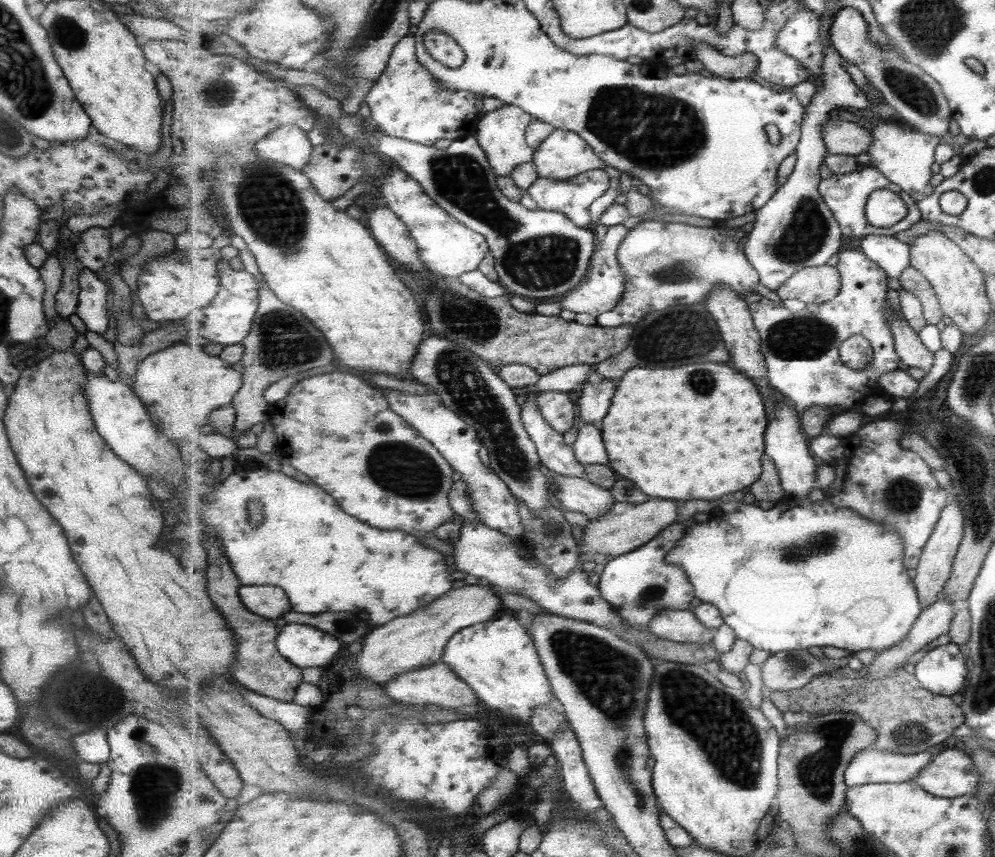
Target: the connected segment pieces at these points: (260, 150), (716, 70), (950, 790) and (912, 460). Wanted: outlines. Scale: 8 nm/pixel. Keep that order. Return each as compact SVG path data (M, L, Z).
M287 124L270 132L255 143L253 148L263 160L287 164L300 171L311 161L314 150L307 132L295 124Z
M706 42L693 48L690 55L692 58L700 60L704 64L704 68L713 75L735 80L755 76L759 66L759 57L755 54L727 56Z
M946 749L933 756L932 762L928 764L919 776L914 780L927 792L943 798L957 798L965 795L975 795L979 792L979 771L972 757L963 750Z
M877 420L861 427L851 442L851 446L858 443L853 456L846 464L835 466L835 482L824 492L826 500L836 507L853 509L876 523L892 527L901 524L897 530L906 546L906 568L917 570L927 541L952 496L939 486L925 459L902 444L903 434L907 434L907 430L895 420Z

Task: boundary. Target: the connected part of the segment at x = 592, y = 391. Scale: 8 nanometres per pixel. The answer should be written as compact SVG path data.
M605 378L597 384L585 383L581 391L583 396L580 396L576 403L581 423L603 428L603 420L609 412L613 396L615 396L613 380Z

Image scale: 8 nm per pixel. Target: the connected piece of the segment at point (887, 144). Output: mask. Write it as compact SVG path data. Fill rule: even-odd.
M877 116L869 121L863 117L861 119L873 126L872 129L867 129L872 137L871 146L867 151L871 156L869 166L883 172L891 182L908 192L916 202L931 196L936 187L931 184L933 178L931 166L936 163L936 148L943 139L923 133L901 119L895 122Z

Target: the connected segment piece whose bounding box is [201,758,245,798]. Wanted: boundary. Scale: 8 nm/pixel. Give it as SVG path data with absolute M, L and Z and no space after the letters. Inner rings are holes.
M207 758L207 760L202 761L201 766L227 798L237 798L243 792L245 782L238 768L235 768L233 764L229 764L229 762L215 762L213 758Z

